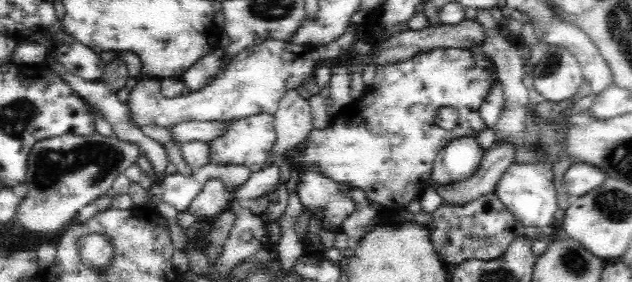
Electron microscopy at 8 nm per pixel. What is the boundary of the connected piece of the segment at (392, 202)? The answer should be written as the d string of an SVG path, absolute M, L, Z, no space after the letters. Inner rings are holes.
M478 46L435 48L396 64L378 66L372 85L365 87L364 98L355 100L348 110L338 113L326 128L313 128L304 138L306 145L303 151L294 146L284 157L290 159L292 166L300 166L301 172L317 168L336 183L362 190L366 199L376 202L373 208L382 208L390 214L392 210L404 208L421 195L418 192L428 185L436 156L448 143L463 136L475 138L482 130L486 130L480 104L483 104L494 86L496 76L491 57L479 52ZM442 106L452 106L458 110L459 122L456 128L446 130L436 124L436 112Z

